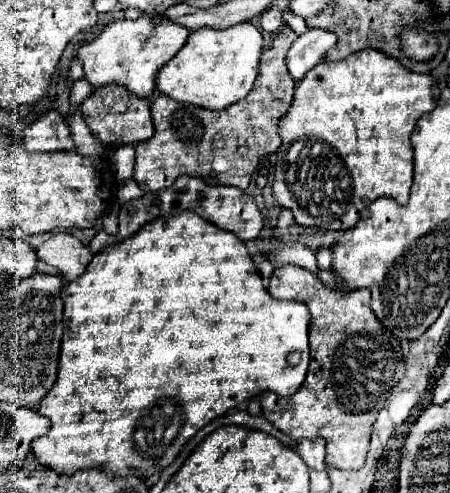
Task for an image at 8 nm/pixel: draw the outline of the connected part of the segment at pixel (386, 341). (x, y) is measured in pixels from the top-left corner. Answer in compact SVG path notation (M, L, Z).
M287 263L273 271L267 291L275 299L295 299L307 303L311 311L311 363L303 385L293 395L281 397L271 391L259 395L263 415L295 441L323 437L327 443L327 465L337 469L363 467L369 449L371 427L381 407L375 403L377 399L367 397L367 391L377 393L379 385L381 393L391 391L405 377L401 341L391 335L371 311L371 293L367 289L329 289L315 273Z

